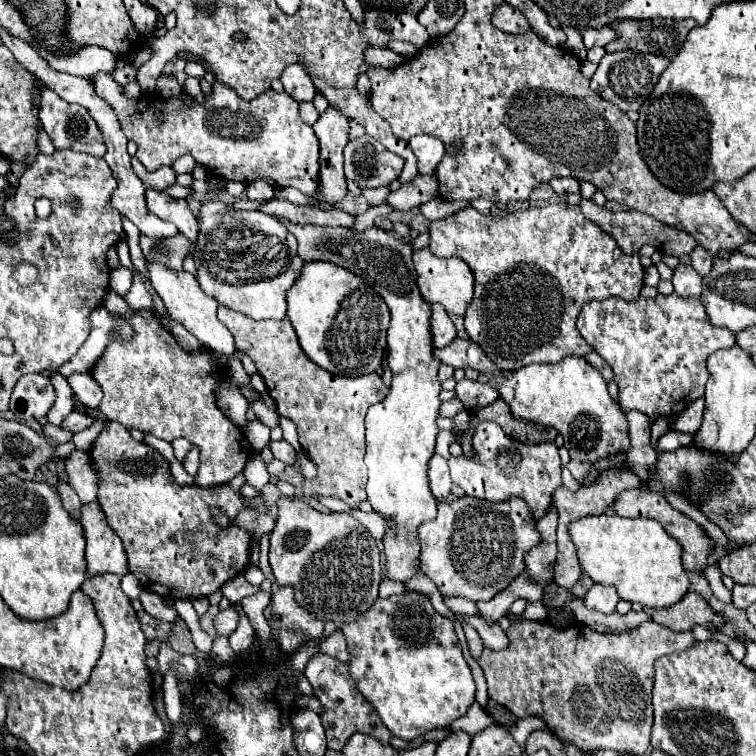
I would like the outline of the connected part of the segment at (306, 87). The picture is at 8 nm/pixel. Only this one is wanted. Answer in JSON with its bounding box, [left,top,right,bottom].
[281,61,315,101]

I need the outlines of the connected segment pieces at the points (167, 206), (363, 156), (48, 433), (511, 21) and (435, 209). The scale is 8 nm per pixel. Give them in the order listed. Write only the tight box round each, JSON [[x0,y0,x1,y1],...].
[[145,189,197,241],[345,135,403,189],[43,423,73,443],[493,3,531,35],[419,197,471,221]]

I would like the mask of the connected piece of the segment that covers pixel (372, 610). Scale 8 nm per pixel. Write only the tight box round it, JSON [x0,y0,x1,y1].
[341,591,475,741]

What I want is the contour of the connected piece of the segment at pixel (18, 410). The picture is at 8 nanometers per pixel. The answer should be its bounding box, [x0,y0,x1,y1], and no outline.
[11,375,55,421]

